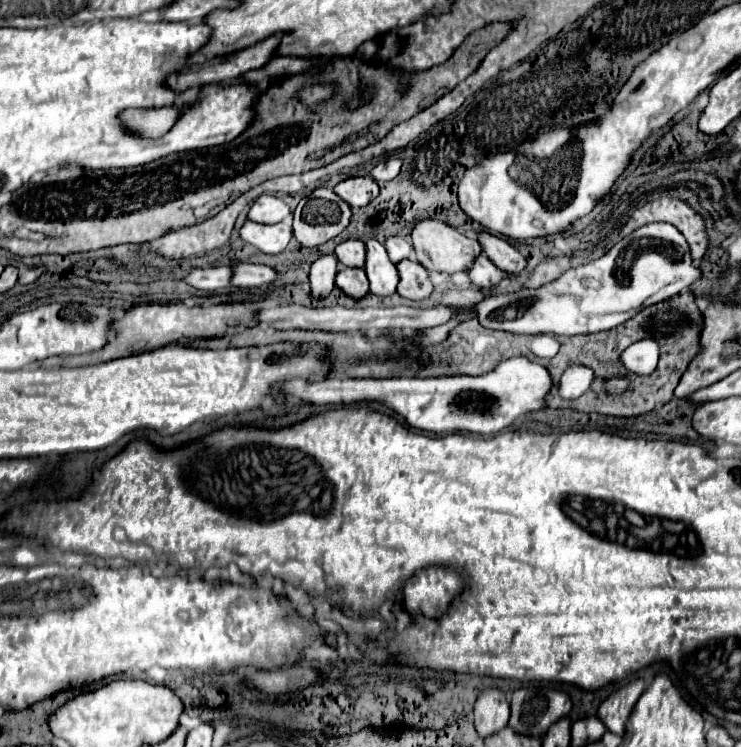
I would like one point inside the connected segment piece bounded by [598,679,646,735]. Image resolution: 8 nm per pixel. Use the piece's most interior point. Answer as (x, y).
(614, 711)

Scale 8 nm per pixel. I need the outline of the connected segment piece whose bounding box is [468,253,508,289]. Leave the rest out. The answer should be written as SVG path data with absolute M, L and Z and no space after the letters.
M484 253L474 261L474 267L470 267L468 271L468 277L472 279L474 285L478 287L498 287L506 277L508 273L500 271Z

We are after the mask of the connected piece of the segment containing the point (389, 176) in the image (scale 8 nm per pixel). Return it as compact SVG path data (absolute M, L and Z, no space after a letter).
M390 157L390 159L386 159L386 161L380 161L380 163L372 169L372 177L374 177L378 183L392 181L392 179L400 173L400 167L402 167L402 159Z

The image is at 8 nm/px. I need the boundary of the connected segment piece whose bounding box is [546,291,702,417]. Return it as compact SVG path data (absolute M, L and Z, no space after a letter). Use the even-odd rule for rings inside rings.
M690 291L678 293L666 301L654 303L650 307L644 307L638 315L634 315L632 319L628 319L626 323L610 329L610 331L600 331L594 335L574 335L574 337L556 337L556 341L560 343L560 351L550 359L550 365L546 365L554 387L550 389L550 393L546 395L546 407L552 409L574 409L574 411L584 411L584 413L604 413L604 415L624 415L624 417L632 417L632 415L642 415L648 413L656 407L662 407L664 401L670 401L674 395L674 387L678 385L682 373L686 371L688 363L692 361L692 357L700 351L700 331L702 331L702 315L694 303L694 295ZM640 339L654 339L660 345L660 361L656 371L650 377L638 377L630 371L624 369L624 365L620 363L620 353L634 341ZM570 363L582 363L586 367L594 369L594 383L590 385L590 389L584 393L584 397L574 399L574 401L564 401L558 391L556 391L556 383L562 375L562 371L570 365ZM612 375L620 375L620 377L628 377L630 385L624 393L614 395L608 399L608 407L606 407L606 389L604 389L604 381Z

